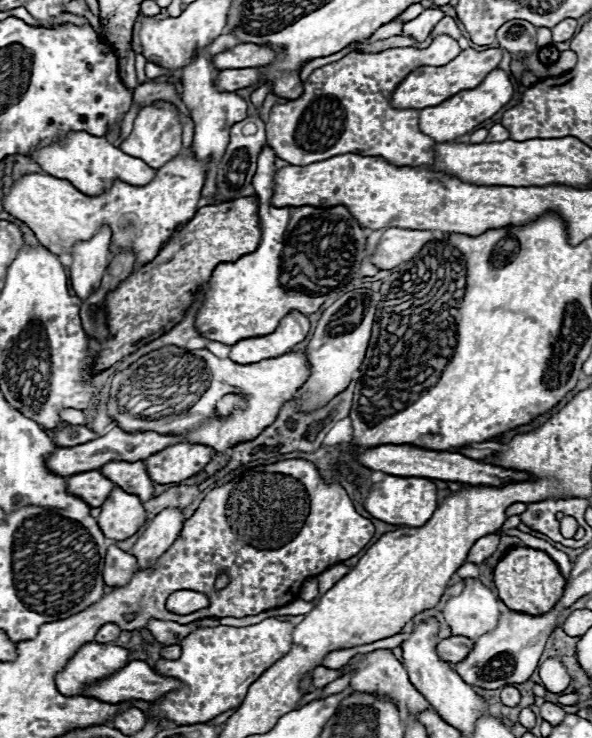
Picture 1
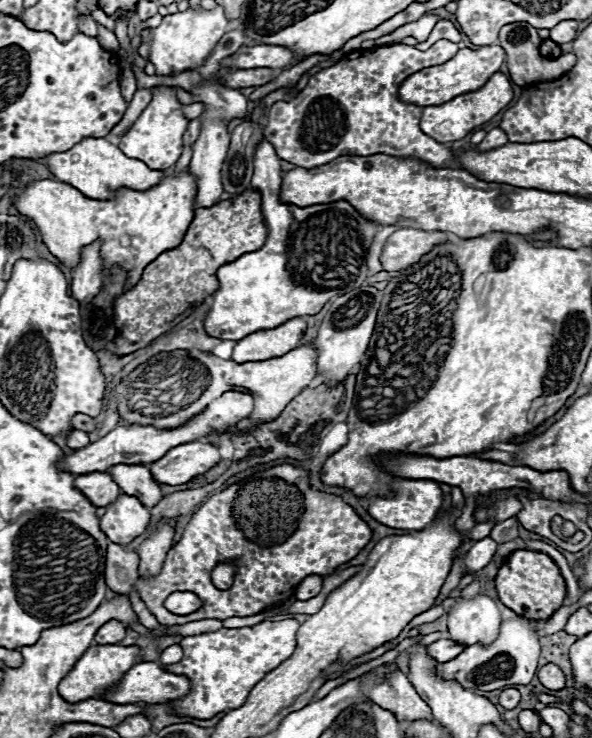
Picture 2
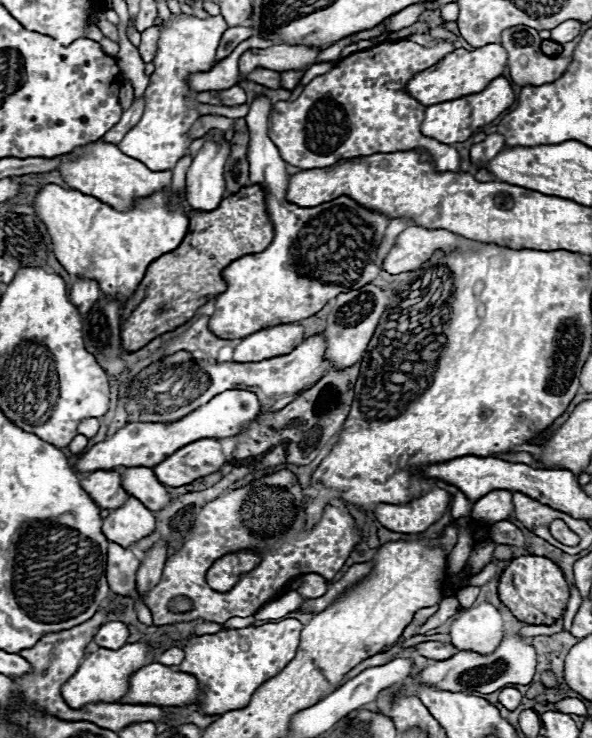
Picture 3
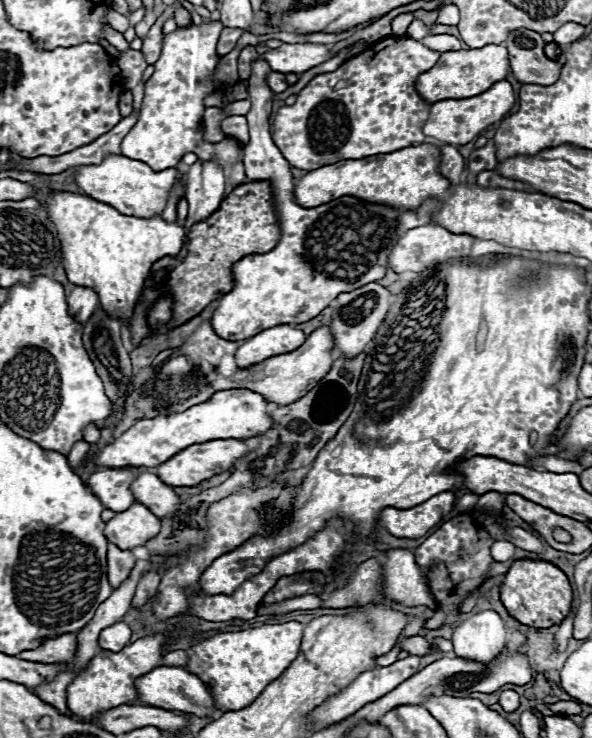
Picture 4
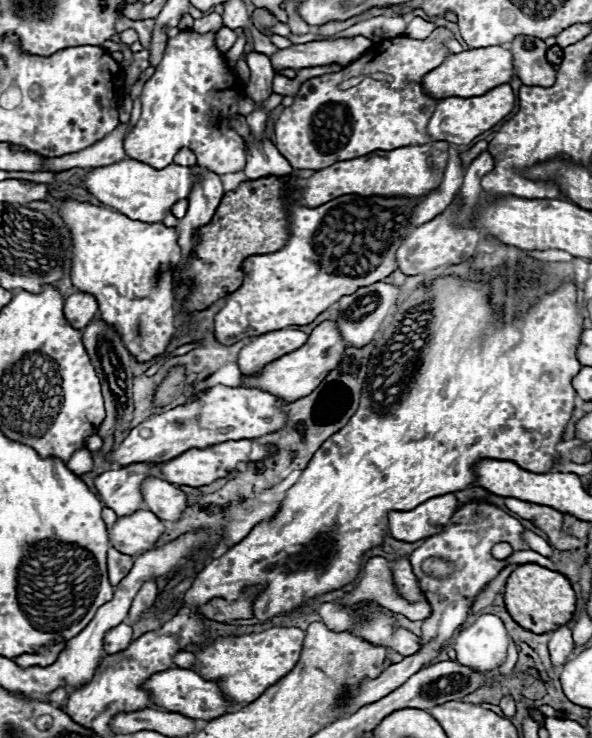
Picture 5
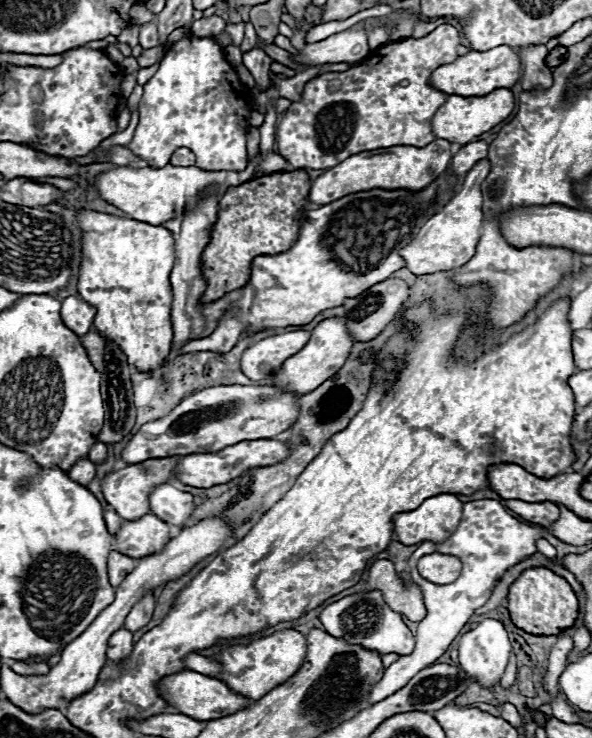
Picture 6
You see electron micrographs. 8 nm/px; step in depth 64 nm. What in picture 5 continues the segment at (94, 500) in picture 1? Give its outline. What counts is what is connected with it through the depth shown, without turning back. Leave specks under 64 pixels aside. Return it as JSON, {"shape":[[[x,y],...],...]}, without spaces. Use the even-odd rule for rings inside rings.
{"shape":[[[144,462],[130,464],[120,470],[108,470],[94,480],[98,494],[102,496],[104,504],[112,508],[118,516],[130,516],[144,508],[144,498],[140,490],[142,482],[150,476],[158,476],[164,464],[166,462]]]}

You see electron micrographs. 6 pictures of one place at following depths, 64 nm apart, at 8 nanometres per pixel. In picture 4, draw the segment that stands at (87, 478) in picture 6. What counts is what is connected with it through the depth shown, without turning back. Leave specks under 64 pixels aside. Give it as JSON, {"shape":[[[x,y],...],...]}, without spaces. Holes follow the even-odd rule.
{"shape":[[[76,442],[74,444],[74,450],[68,454],[68,464],[72,468],[82,468],[86,464],[86,458],[88,458],[88,450],[90,450],[90,444],[88,442]]]}

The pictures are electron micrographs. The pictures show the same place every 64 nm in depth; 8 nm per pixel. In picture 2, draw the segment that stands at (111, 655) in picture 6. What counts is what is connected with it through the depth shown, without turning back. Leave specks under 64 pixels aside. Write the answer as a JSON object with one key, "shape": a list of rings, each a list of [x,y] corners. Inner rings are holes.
{"shape":[[[110,620],[106,622],[98,632],[96,632],[96,644],[106,646],[106,644],[120,644],[126,636],[126,626],[118,620]]]}

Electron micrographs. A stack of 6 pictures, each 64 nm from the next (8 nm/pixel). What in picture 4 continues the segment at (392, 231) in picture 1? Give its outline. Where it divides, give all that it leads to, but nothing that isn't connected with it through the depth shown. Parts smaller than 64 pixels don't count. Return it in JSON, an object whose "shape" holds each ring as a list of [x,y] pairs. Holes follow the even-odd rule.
{"shape":[[[438,224],[418,226],[418,228],[408,230],[398,240],[398,246],[394,246],[394,250],[390,252],[390,268],[394,272],[398,272],[398,274],[402,274],[402,272],[422,272],[422,270],[432,268],[432,266],[436,266],[440,262],[470,256],[470,250],[472,250],[474,242],[476,242],[474,236],[470,236],[470,234],[454,234],[454,232],[448,232],[444,226],[438,226]]]}

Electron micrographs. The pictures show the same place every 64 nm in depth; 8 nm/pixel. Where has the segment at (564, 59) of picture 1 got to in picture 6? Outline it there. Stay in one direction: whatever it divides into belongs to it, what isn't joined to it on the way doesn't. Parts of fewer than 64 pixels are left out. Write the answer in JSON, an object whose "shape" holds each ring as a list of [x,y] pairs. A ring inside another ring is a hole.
{"shape":[[[545,44],[516,50],[524,62],[524,76],[520,84],[526,92],[548,90],[552,86],[552,68],[548,68],[545,62],[549,51]]]}

